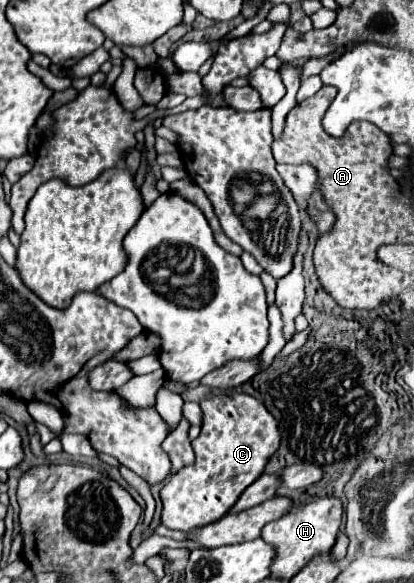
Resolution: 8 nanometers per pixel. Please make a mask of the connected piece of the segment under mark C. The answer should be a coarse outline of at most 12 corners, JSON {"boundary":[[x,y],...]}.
{"boundary":[[248,394],[206,396],[194,464],[162,490],[162,524],[220,520],[278,450]]}

